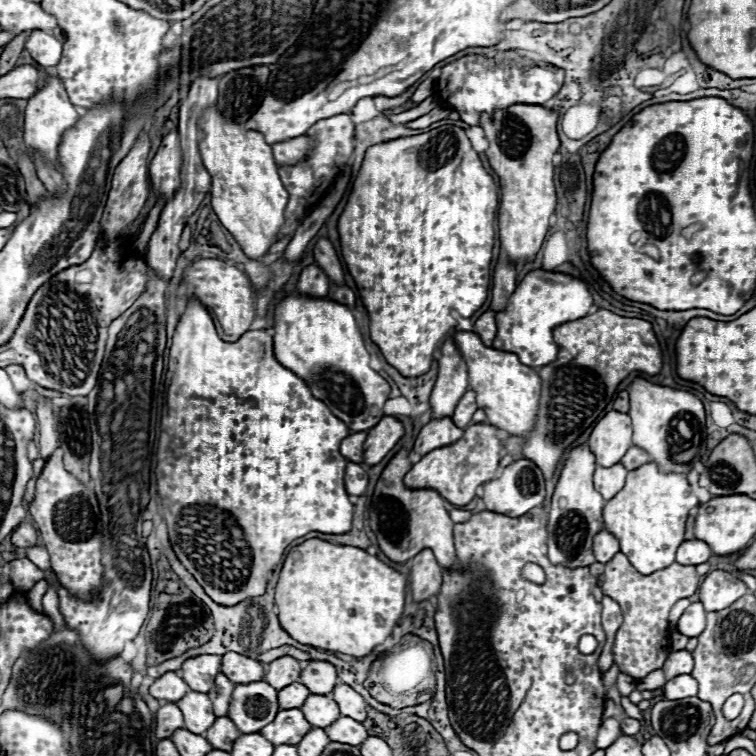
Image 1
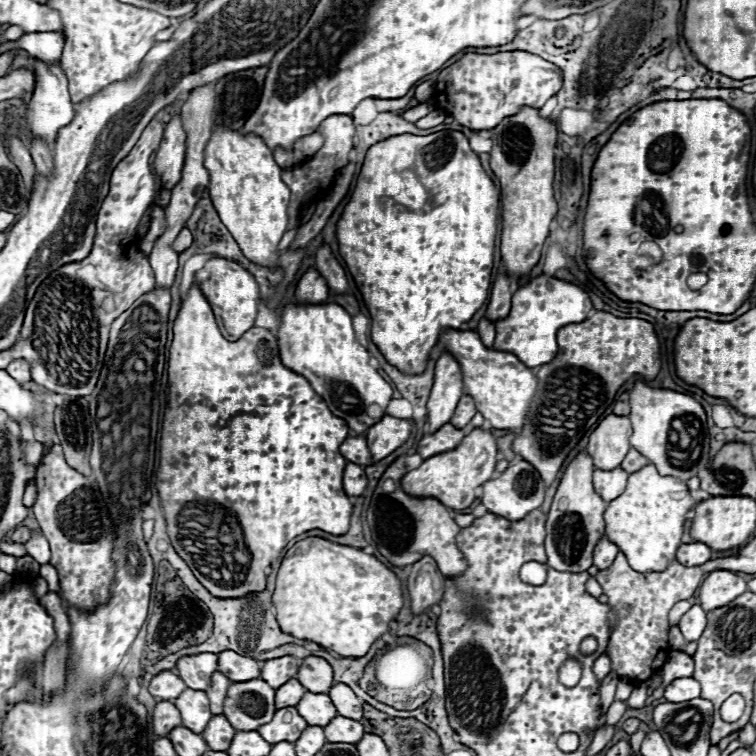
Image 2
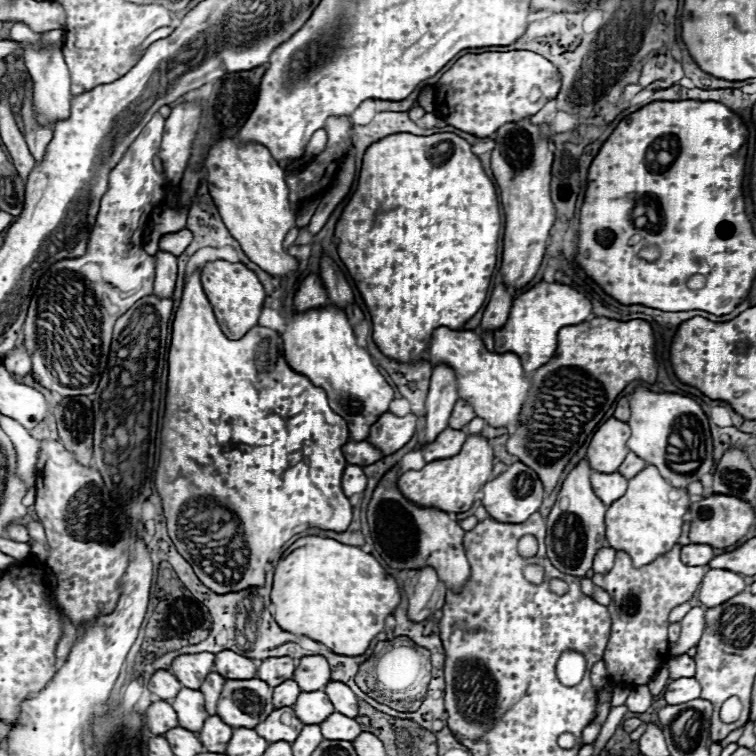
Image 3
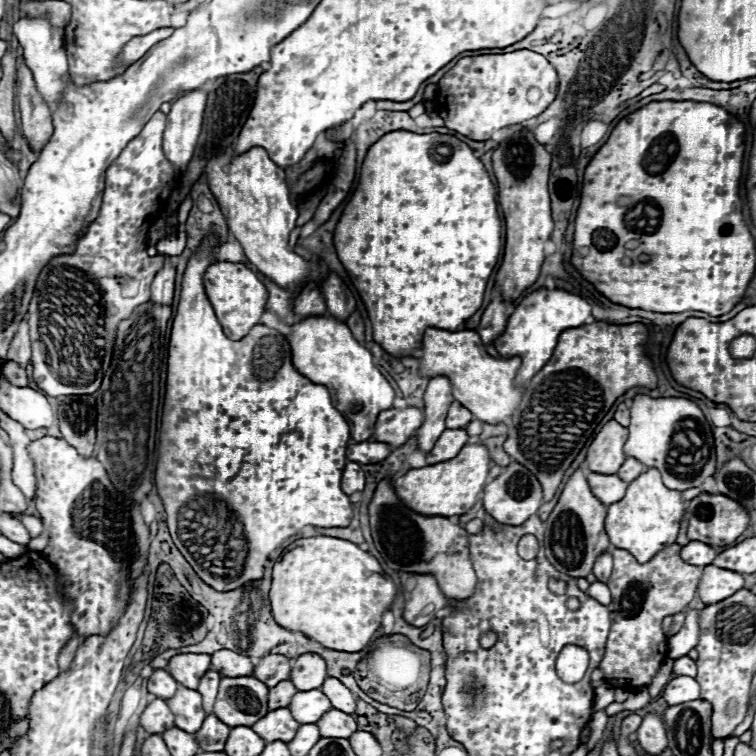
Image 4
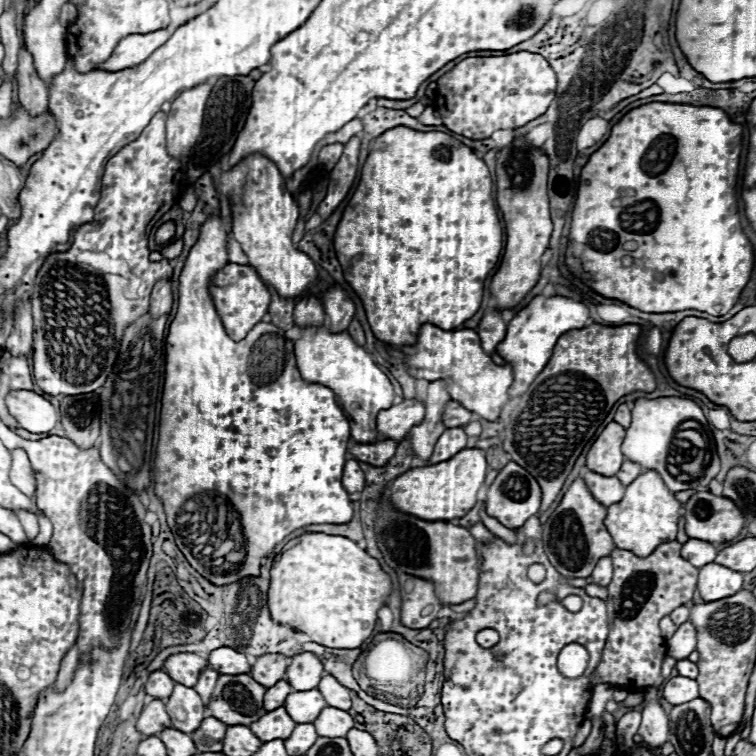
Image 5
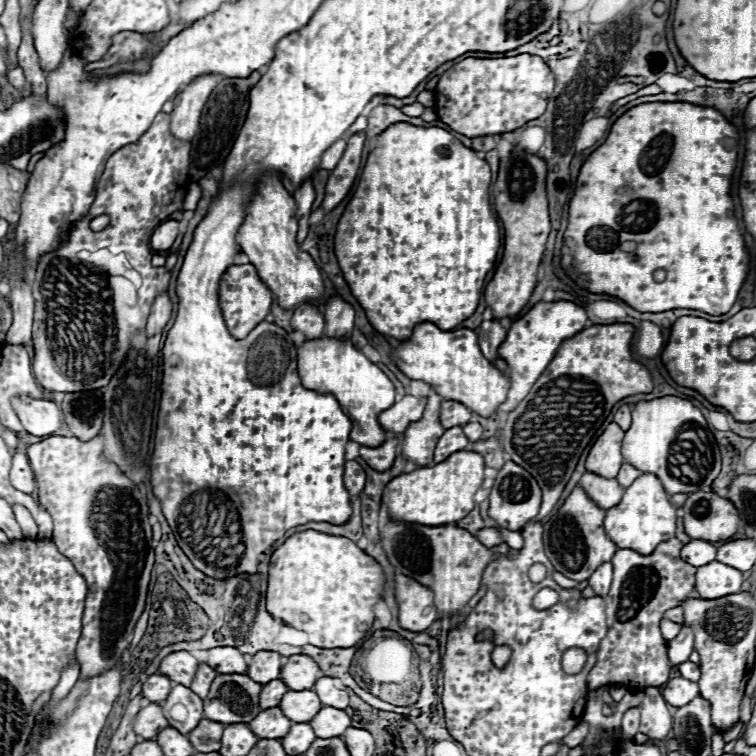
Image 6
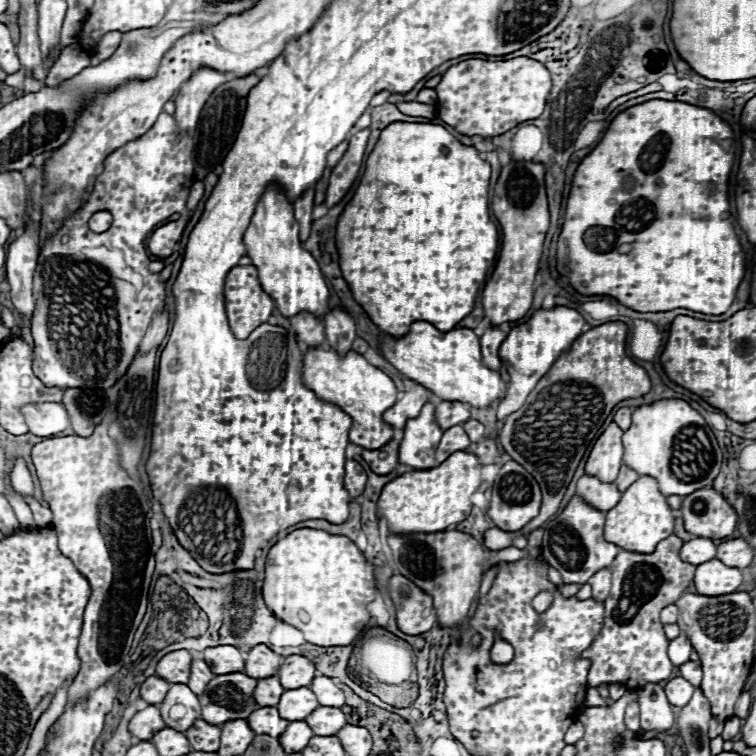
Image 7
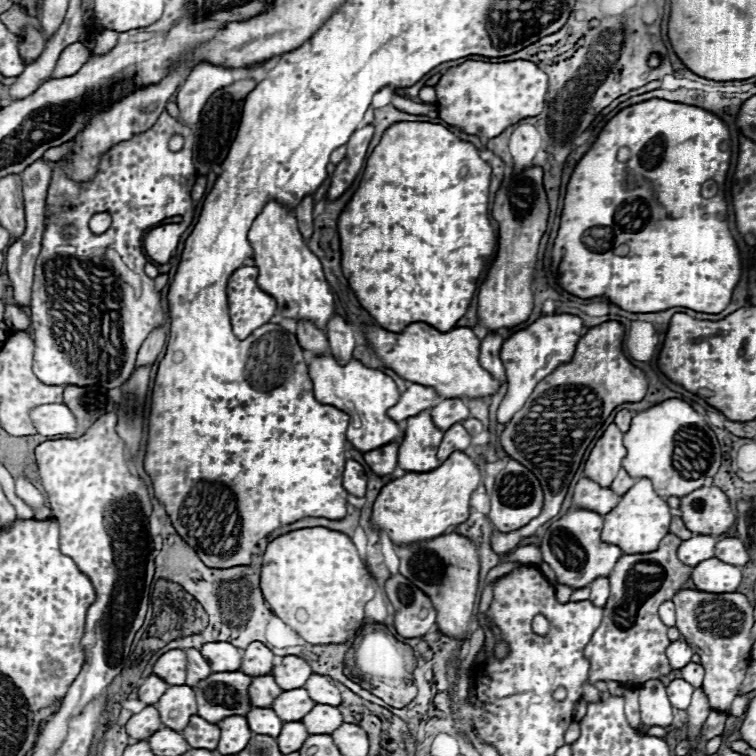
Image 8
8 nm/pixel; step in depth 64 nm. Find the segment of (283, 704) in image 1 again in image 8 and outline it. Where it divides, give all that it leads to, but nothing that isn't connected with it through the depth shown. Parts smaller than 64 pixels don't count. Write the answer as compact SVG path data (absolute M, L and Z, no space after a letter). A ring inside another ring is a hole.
M256 676L252 678L252 684L248 688L250 694L250 704L258 708L270 708L274 700L280 696L280 688L274 680L274 676Z

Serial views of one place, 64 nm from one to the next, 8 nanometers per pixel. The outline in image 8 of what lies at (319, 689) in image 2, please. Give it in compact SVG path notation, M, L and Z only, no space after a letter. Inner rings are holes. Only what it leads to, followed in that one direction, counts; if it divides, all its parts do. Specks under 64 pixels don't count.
M284 656L282 662L274 666L272 676L276 676L276 682L282 690L294 690L306 684L306 680L312 676L312 668L298 656Z

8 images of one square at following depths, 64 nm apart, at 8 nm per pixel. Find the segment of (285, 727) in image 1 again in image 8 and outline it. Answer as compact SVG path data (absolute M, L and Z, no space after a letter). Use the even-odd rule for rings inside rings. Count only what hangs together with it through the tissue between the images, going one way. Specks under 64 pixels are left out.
M252 708L246 720L254 734L268 734L272 738L276 738L280 734L280 728L284 726L284 722L276 716L272 708Z

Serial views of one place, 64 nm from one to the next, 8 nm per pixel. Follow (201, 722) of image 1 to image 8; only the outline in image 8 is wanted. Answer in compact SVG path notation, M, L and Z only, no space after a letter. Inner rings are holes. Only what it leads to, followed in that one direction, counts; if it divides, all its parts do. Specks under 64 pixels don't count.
M170 686L160 702L156 704L162 724L166 728L176 728L176 732L184 730L190 724L190 718L198 714L194 690L184 686Z

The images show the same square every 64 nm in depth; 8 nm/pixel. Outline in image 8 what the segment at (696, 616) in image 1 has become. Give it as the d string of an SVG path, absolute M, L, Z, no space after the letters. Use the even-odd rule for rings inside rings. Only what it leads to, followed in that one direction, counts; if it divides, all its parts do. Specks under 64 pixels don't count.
M676 640L676 642L672 642L672 644L668 646L668 650L666 650L666 656L668 656L670 666L672 666L674 670L684 668L684 666L690 662L692 654L694 654L694 652L692 652L690 644L686 644L686 640Z

